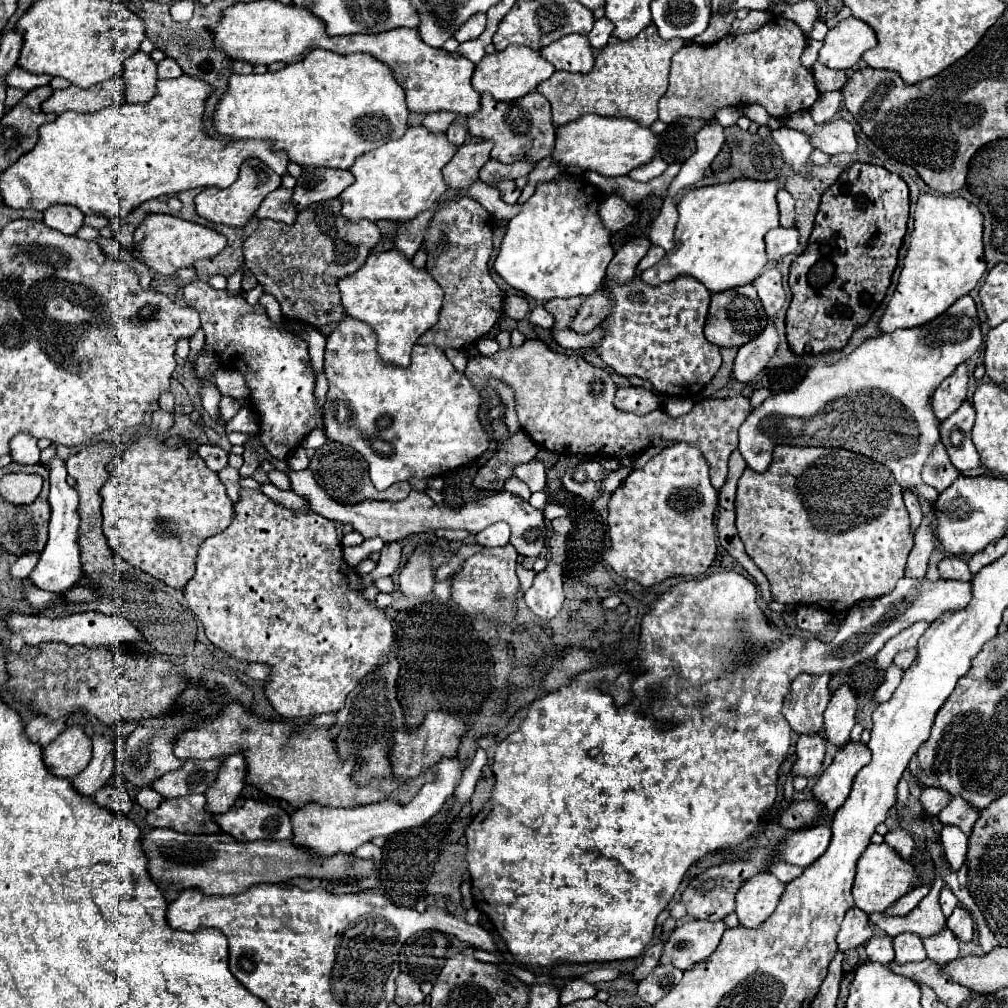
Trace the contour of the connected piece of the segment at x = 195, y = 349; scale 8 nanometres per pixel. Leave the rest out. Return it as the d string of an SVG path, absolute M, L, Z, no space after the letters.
M200 328L197 330L197 332L190 338L190 355L189 355L189 361L192 364L192 368L194 368L194 357L198 355L200 352L200 349L202 349L202 345L205 341L205 335L203 330Z

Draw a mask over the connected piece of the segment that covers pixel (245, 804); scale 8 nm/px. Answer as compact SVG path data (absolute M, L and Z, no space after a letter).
M238 799L230 811L214 815L214 823L218 823L224 833L234 835L238 841L280 841L292 837L288 813L278 805L268 805L254 799Z

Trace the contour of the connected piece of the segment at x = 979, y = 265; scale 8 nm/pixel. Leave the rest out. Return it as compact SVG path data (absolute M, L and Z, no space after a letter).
M930 193L920 195L916 203L914 213L914 231L910 235L910 245L906 251L906 265L902 267L896 291L884 311L884 315L878 321L878 329L882 333L892 333L898 327L918 327L924 325L938 315L942 315L954 301L958 301L962 295L968 295L982 275L986 273L986 261L984 261L984 245L982 245L982 223L984 217L976 205L966 201L964 197L944 195L936 197Z

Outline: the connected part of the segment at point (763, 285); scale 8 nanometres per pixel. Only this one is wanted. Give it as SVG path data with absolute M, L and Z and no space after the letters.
M770 267L766 269L760 277L756 277L754 287L758 291L758 297L766 309L766 313L772 317L776 315L786 299L784 287L782 287L782 273L778 271L778 267Z

